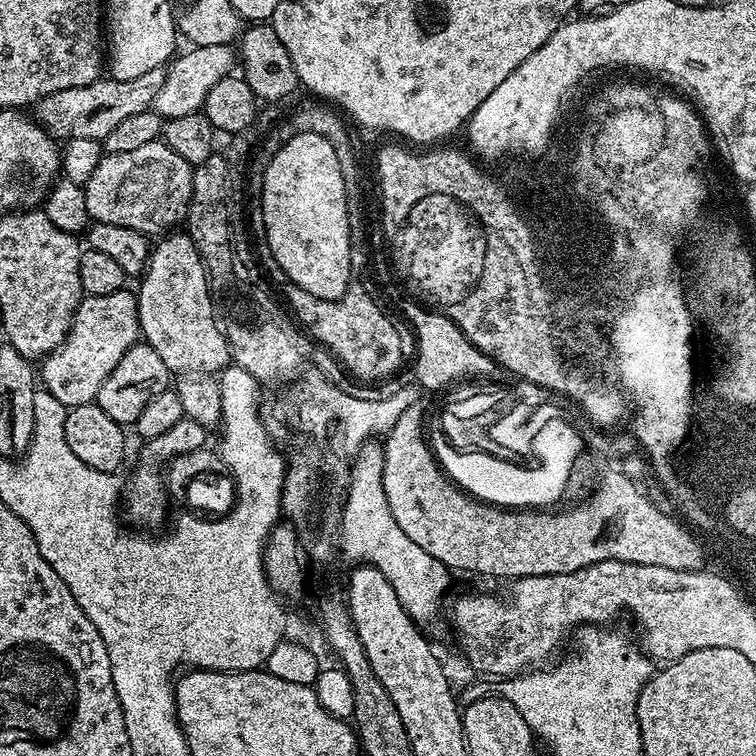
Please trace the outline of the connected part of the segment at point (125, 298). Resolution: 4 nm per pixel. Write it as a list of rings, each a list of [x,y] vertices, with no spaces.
[[[122,287],[114,294],[84,296],[76,308],[72,329],[64,344],[43,357],[38,368],[39,383],[43,391],[58,398],[64,408],[93,403],[114,366],[118,366],[122,356],[141,339],[136,292],[128,291],[127,287]]]

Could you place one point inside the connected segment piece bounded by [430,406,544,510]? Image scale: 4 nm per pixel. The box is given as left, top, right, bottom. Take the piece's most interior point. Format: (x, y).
(492, 479)

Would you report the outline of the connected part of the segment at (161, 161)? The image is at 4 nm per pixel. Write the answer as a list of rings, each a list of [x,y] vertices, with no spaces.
[[[157,138],[138,146],[135,150],[122,150],[104,154],[89,180],[83,184],[89,217],[97,224],[126,226],[126,230],[138,230],[143,236],[160,238],[185,223],[192,201],[192,174],[194,165],[175,153],[163,139]]]

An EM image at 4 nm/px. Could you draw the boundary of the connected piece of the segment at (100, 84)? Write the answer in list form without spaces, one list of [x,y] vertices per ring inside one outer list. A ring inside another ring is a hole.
[[[155,67],[149,73],[142,74],[141,77],[134,79],[101,78],[90,82],[90,86],[74,86],[74,90],[58,90],[58,94],[50,94],[39,101],[39,119],[47,125],[52,135],[57,138],[90,138],[102,142],[106,138],[106,134],[110,134],[110,130],[116,129],[125,118],[130,118],[131,115],[147,112],[151,109],[152,102],[165,81],[166,72],[165,67]]]

